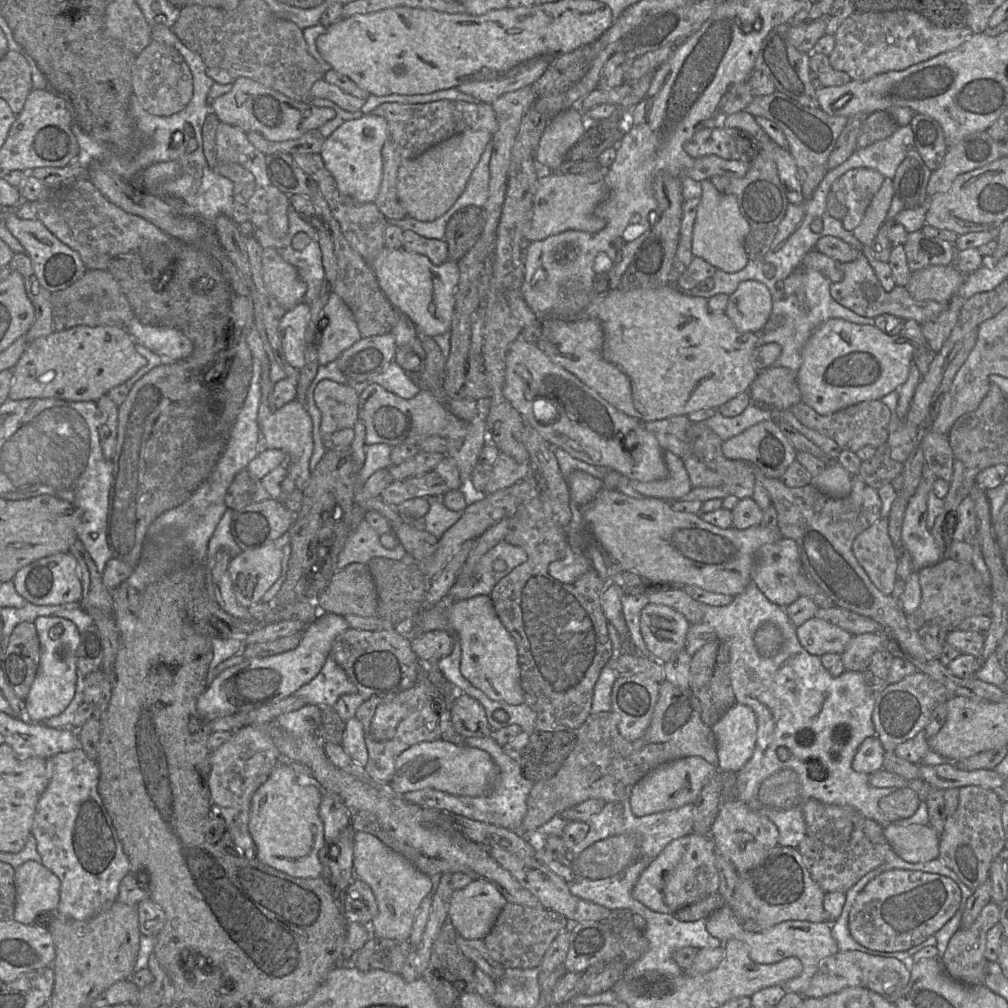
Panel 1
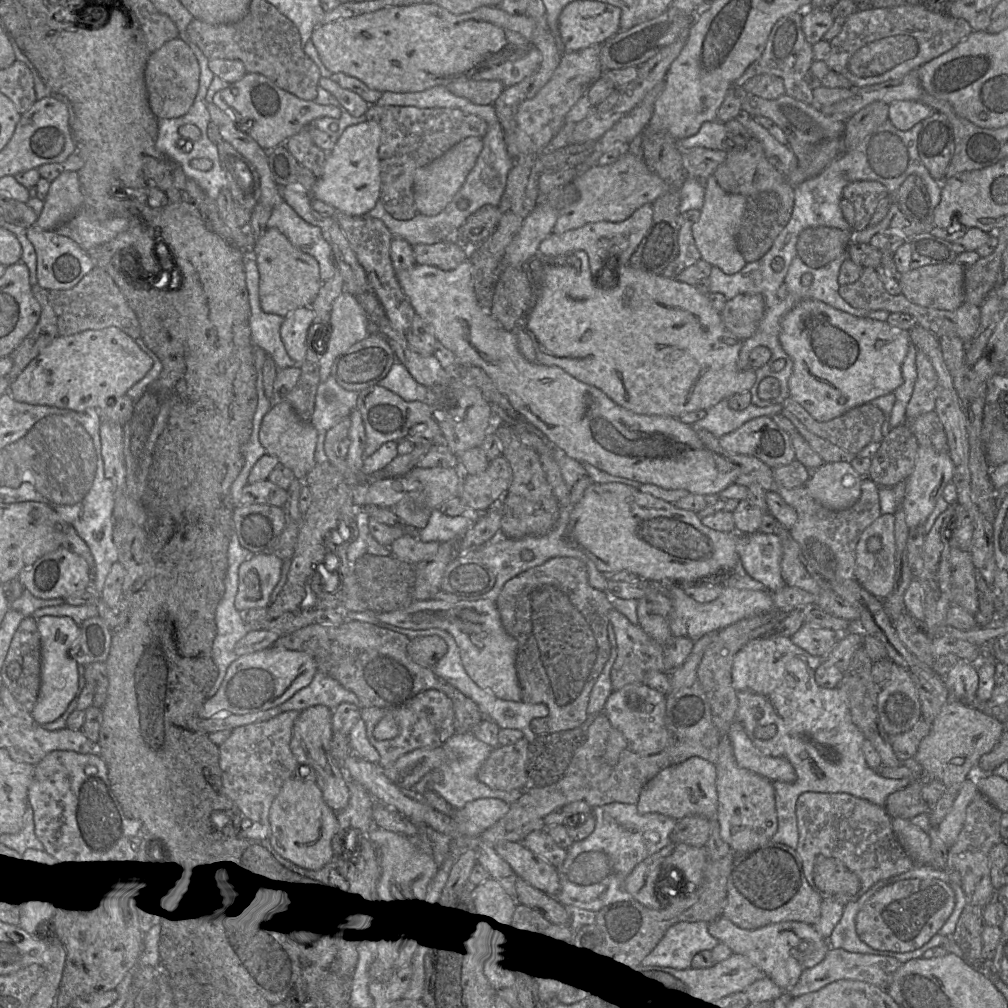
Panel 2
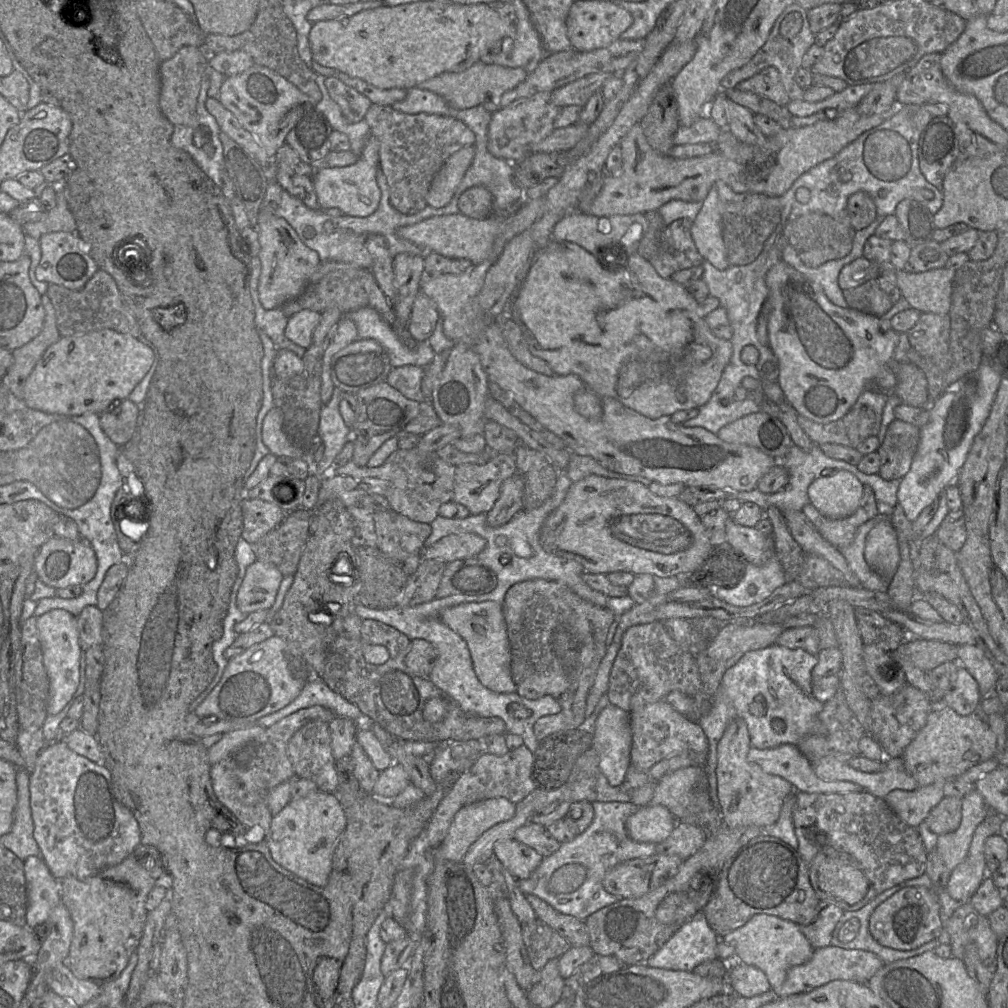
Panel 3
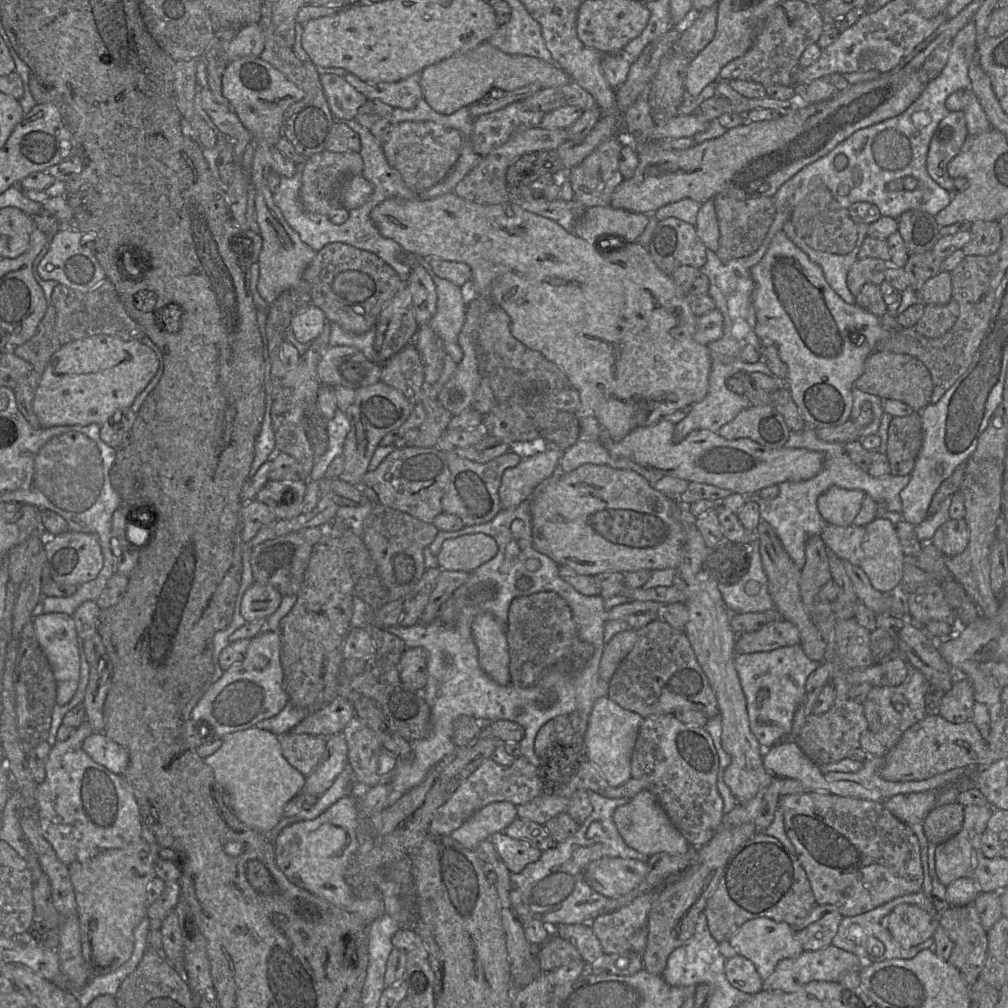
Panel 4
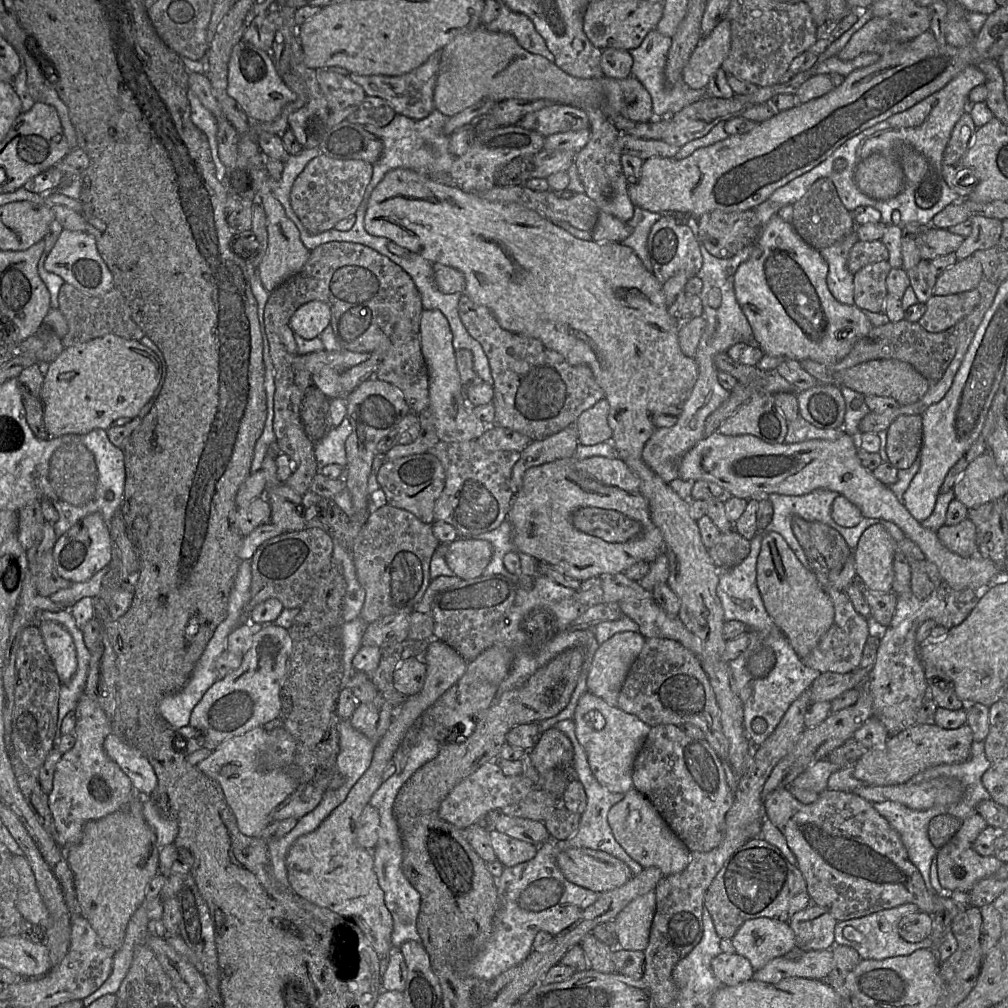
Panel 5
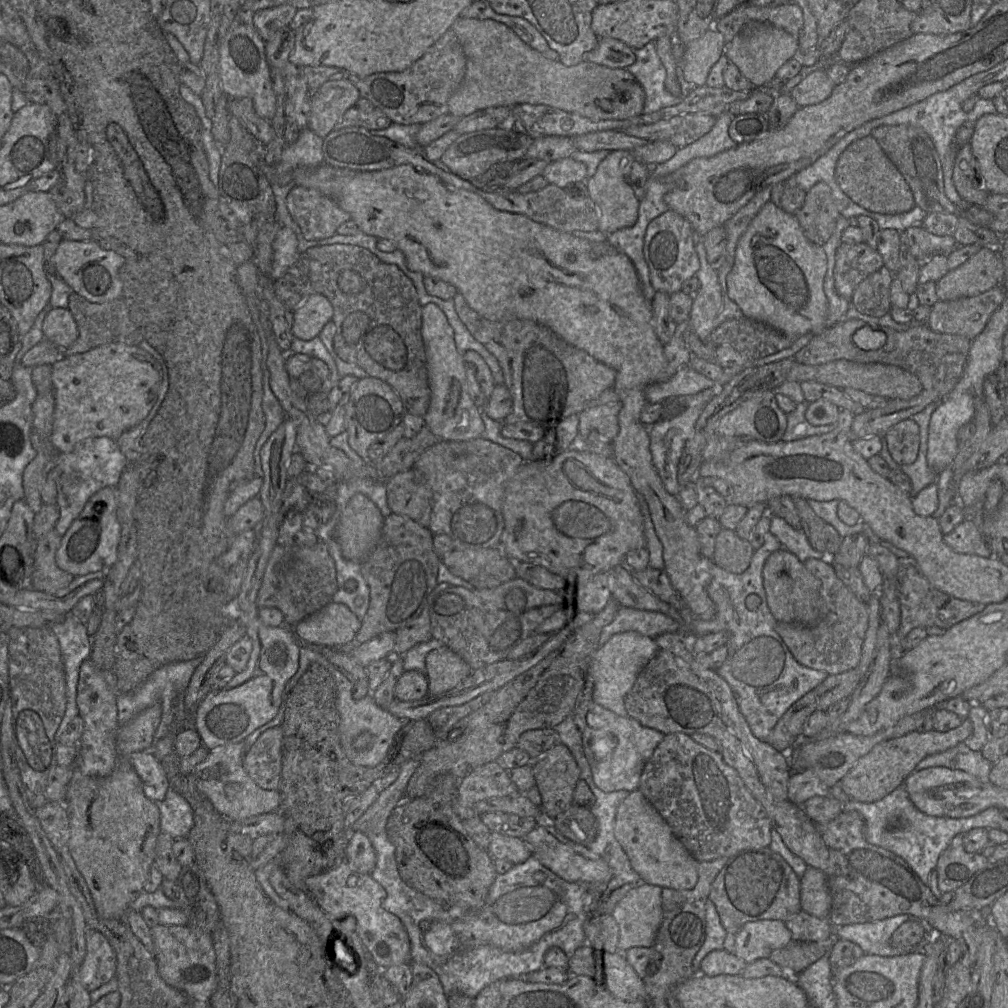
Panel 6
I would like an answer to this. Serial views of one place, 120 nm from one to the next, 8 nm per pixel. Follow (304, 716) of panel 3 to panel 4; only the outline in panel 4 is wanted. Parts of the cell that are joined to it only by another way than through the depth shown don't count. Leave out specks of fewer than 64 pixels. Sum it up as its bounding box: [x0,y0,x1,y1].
[292,696,354,737]

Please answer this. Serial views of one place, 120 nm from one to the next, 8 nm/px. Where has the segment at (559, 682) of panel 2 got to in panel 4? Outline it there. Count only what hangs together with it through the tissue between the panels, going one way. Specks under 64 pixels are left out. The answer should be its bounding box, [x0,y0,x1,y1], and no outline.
[506,591,594,758]

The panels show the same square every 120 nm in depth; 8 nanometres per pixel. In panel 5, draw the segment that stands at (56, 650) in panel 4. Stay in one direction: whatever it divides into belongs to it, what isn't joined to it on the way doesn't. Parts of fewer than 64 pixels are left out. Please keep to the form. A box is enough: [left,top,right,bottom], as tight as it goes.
[38,621,77,684]

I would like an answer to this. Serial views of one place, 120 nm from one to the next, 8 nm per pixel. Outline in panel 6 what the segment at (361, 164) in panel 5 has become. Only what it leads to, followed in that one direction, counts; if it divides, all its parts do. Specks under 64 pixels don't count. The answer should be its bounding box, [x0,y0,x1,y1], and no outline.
[287,186,351,240]

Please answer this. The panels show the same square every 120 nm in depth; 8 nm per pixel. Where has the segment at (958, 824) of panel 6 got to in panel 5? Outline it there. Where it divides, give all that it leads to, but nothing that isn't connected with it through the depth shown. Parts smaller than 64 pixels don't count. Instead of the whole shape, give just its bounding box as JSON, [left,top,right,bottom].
[872,801,938,893]

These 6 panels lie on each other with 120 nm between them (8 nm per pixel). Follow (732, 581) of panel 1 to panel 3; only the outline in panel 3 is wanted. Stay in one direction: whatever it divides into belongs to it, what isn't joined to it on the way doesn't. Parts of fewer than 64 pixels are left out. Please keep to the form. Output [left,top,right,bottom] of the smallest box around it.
[540,475,714,578]

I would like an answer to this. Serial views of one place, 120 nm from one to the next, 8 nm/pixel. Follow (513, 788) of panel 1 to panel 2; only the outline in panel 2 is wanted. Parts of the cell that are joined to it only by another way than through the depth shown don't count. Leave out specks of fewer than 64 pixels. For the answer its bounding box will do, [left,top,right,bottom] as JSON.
[413,733,523,810]

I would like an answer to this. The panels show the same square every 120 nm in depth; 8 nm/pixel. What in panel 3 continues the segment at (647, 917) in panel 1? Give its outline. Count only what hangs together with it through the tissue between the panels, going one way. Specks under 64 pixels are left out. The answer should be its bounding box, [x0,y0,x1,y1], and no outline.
[645,912,719,971]

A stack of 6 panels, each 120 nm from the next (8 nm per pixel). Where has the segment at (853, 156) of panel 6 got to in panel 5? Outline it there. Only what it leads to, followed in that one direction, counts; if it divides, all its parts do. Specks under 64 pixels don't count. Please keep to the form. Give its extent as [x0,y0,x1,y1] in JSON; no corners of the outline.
[854,153,906,200]

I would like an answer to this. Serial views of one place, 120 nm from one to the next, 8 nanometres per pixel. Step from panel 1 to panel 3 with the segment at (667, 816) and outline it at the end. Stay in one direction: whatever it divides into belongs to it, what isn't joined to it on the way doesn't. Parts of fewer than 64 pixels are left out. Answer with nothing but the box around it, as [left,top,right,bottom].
[518,802,657,921]

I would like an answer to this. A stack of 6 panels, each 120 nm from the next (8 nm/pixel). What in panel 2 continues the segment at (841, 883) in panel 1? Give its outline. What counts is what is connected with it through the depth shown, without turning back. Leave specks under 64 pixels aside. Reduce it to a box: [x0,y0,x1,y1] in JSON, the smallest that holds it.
[796,792,916,906]

